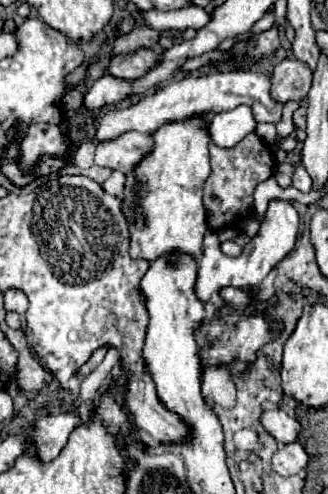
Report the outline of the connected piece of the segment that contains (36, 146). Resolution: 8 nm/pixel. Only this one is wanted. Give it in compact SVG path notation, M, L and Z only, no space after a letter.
M32 124L28 128L28 134L24 136L24 140L20 142L20 150L22 150L20 166L22 166L22 170L30 172L42 154L64 156L66 154L66 142L64 142L64 136L62 136L58 126Z

